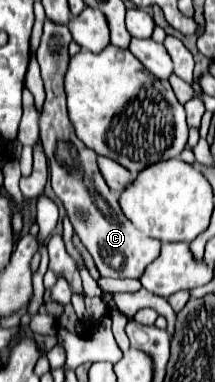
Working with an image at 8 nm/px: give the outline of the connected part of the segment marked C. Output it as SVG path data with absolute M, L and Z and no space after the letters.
M50 21L44 23L42 43L36 51L46 91L46 101L40 115L40 141L50 163L52 189L56 197L64 203L66 213L74 225L74 231L94 257L100 275L114 279L140 279L144 269L160 255L160 243L158 239L142 235L142 231L136 229L134 223L130 223L130 219L122 213L118 195L110 191L98 169L98 155L92 149L88 149L74 131L74 125L68 117L64 91L64 77L70 63L70 43L72 33L66 25L56 25Z

